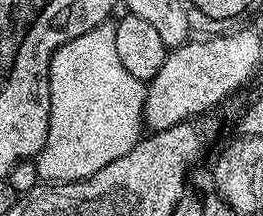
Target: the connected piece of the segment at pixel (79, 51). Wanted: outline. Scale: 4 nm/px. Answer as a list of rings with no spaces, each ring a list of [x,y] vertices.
[[[112,21],[101,22],[91,32],[83,32],[75,40],[63,44],[53,53],[49,62],[49,91],[51,92],[51,120],[47,128],[47,140],[43,144],[37,163],[37,176],[42,183],[82,182],[95,176],[99,168],[107,168],[111,160],[127,156],[131,148],[143,137],[146,83],[141,82],[119,61],[115,49],[115,25]]]

